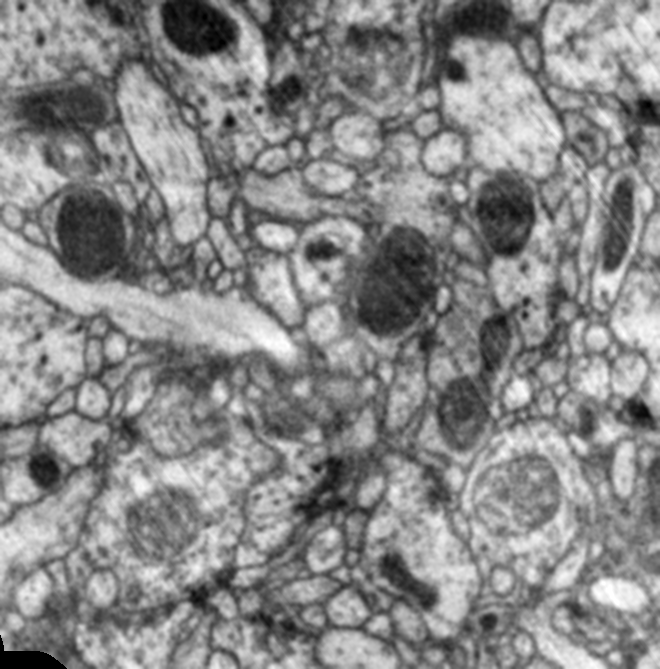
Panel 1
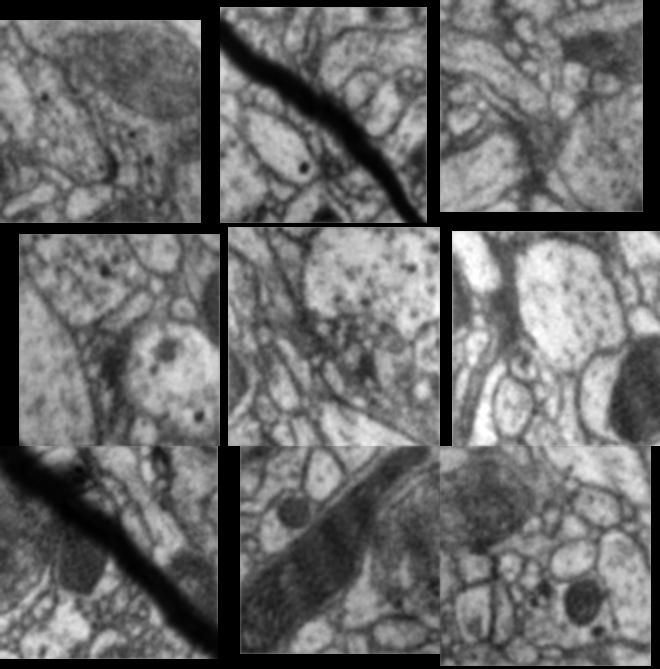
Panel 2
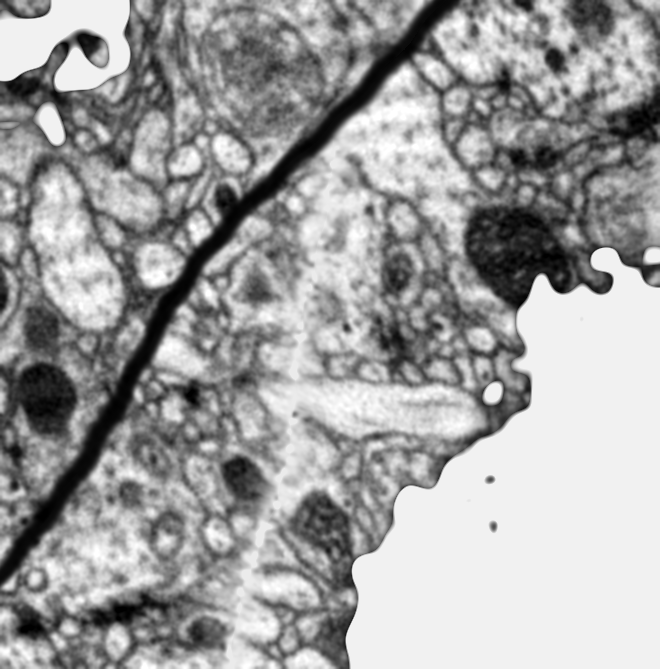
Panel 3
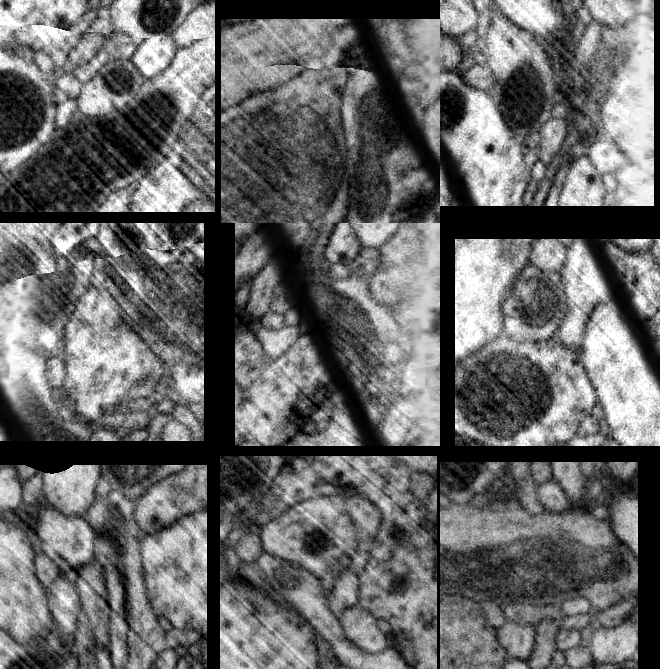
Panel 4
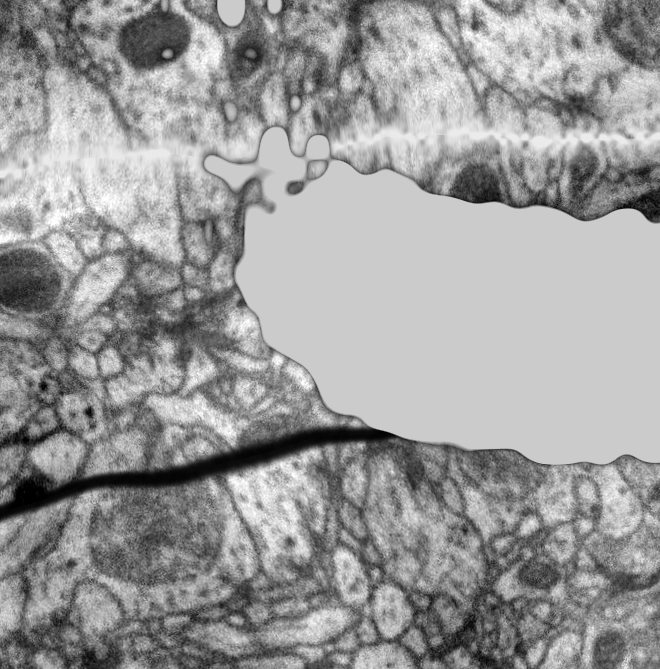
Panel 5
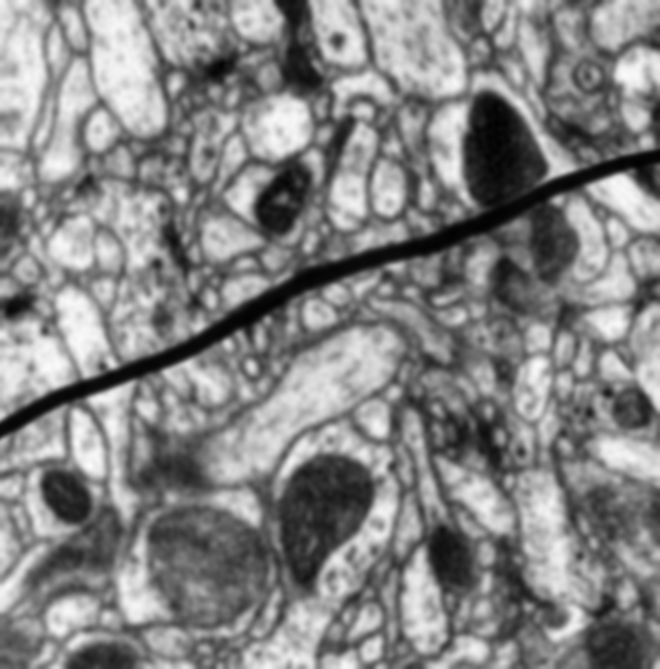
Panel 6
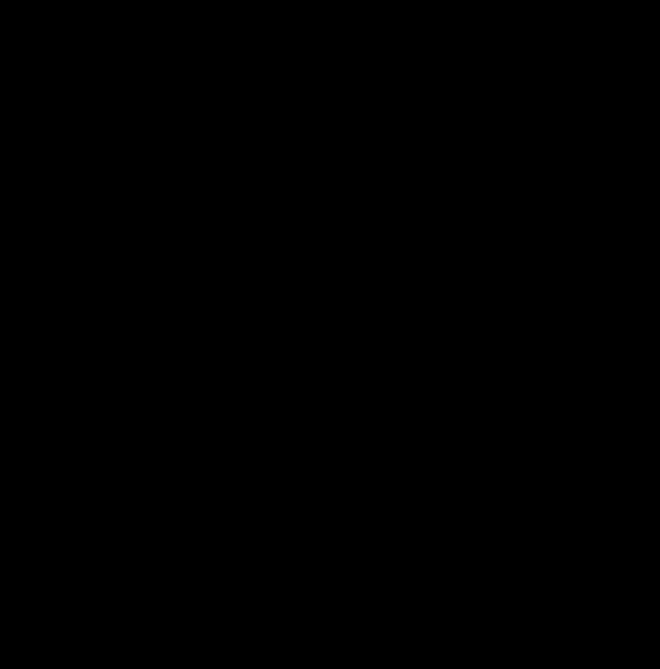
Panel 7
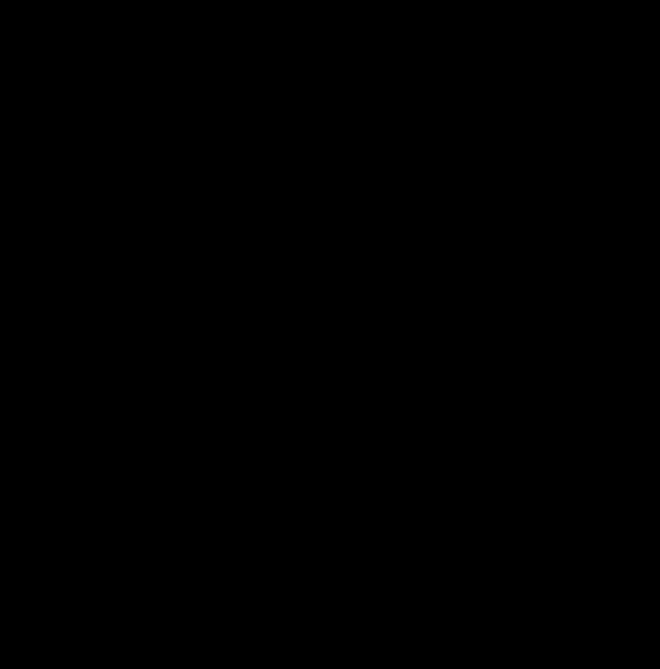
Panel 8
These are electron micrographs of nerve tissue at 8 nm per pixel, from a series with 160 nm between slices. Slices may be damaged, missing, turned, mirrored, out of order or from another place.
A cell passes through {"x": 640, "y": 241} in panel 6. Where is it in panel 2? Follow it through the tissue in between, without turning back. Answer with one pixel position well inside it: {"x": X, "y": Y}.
{"x": 600, "y": 508}

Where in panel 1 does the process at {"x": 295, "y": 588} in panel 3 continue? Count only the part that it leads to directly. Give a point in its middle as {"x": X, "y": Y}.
{"x": 314, "y": 591}

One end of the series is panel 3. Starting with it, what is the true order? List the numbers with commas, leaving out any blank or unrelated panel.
3, 1, 5, 4, 2, 6

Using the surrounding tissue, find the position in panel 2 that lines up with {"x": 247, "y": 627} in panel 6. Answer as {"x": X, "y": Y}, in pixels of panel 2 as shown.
{"x": 23, "y": 600}

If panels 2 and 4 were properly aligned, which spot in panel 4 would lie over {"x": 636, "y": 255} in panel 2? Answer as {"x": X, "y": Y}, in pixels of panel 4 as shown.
{"x": 58, "y": 531}

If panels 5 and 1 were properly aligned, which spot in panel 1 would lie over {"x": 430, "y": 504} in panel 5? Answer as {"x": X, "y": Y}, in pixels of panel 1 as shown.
{"x": 440, "y": 527}

